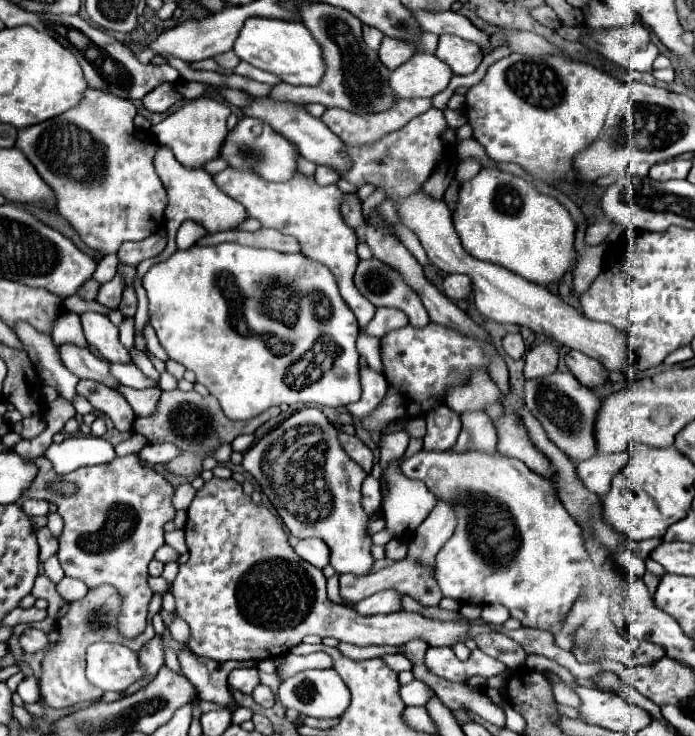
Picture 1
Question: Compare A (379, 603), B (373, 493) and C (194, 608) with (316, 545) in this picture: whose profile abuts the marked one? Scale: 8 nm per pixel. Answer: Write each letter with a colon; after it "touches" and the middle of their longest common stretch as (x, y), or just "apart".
A: apart
B: apart
C: touches (305, 560)

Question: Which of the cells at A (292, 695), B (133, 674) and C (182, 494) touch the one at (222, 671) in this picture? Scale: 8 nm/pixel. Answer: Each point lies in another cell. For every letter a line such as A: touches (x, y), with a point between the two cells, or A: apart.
A: apart
B: apart
C: apart

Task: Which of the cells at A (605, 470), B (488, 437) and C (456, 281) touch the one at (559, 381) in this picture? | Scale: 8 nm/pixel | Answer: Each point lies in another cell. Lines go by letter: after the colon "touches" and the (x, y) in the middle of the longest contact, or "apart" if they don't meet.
A: touches (587, 459)
B: apart
C: apart

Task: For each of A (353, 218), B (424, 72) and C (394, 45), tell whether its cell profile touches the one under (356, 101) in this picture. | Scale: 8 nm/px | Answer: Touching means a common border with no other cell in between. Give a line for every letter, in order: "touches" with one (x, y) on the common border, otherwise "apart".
A: apart
B: touches (390, 86)
C: touches (381, 61)

